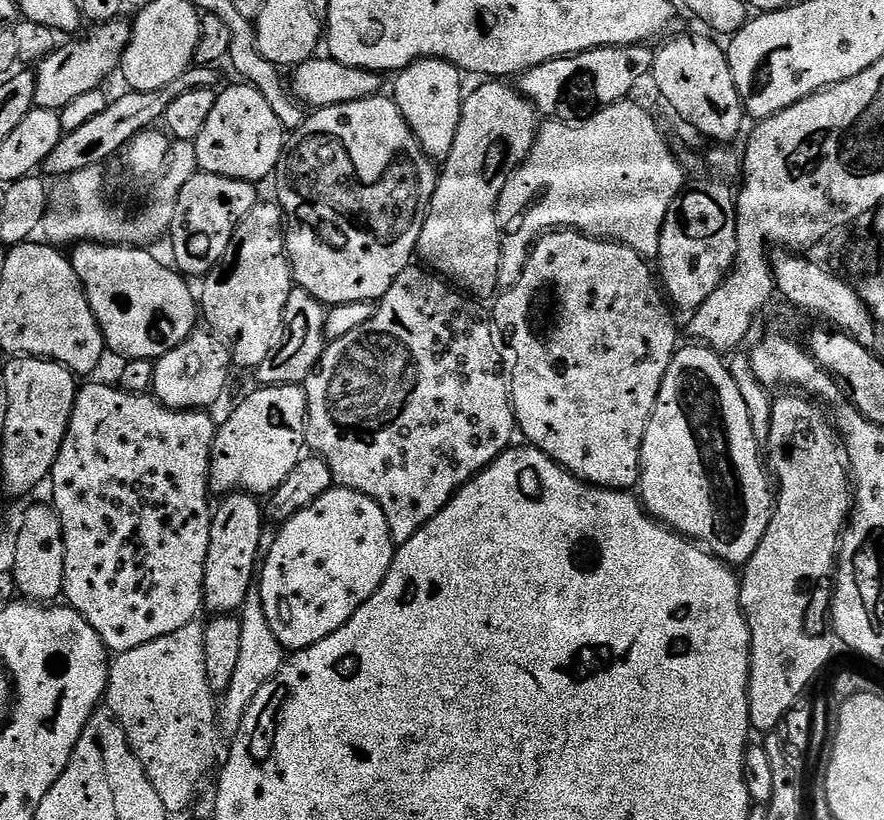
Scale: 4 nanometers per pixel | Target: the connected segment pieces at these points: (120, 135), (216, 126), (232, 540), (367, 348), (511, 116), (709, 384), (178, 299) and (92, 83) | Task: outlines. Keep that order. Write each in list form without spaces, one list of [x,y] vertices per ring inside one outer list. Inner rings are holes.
[[[193,66],[186,70],[186,74],[182,74],[182,78],[174,78],[170,86],[162,86],[162,90],[146,90],[145,92],[124,90],[117,100],[116,97],[109,99],[106,110],[102,110],[102,114],[97,114],[91,122],[86,122],[78,130],[64,134],[58,146],[54,146],[50,158],[46,158],[42,166],[43,175],[63,178],[83,168],[107,165],[107,160],[115,152],[123,153],[128,143],[140,132],[149,131],[153,126],[159,125],[163,121],[166,110],[170,110],[170,102],[174,102],[174,98],[186,94],[186,90],[215,89],[216,83],[220,80],[216,71],[217,69],[212,66]]]
[[[236,82],[233,88],[217,95],[214,110],[210,110],[210,118],[206,118],[206,126],[202,126],[202,134],[198,134],[194,143],[199,171],[261,182],[276,171],[284,152],[286,129],[278,122],[270,102],[266,102],[256,88]]]
[[[230,492],[223,497],[221,504],[215,505],[210,526],[210,550],[206,554],[204,571],[204,608],[212,614],[236,614],[248,602],[248,591],[257,579],[256,557],[258,542],[266,525],[266,512],[257,497],[246,492]]]
[[[409,266],[398,278],[394,286],[378,302],[376,313],[365,324],[349,330],[345,336],[329,343],[324,349],[324,356],[314,371],[308,375],[302,387],[308,399],[308,422],[306,425],[306,444],[315,455],[324,459],[330,466],[333,485],[352,488],[366,494],[382,506],[386,522],[390,526],[393,545],[399,546],[410,542],[423,524],[430,522],[454,498],[462,485],[469,484],[483,468],[488,468],[501,454],[507,452],[513,443],[512,435],[517,435],[516,415],[512,413],[512,393],[506,368],[500,365],[500,348],[493,321],[479,308],[475,299],[469,298],[463,291],[449,286],[439,275],[423,267]]]
[[[480,82],[480,85],[478,85],[473,92],[471,89],[471,91],[465,95],[464,105],[460,111],[460,121],[458,122],[458,134],[454,134],[454,150],[450,150],[450,154],[442,161],[442,171],[437,175],[436,189],[432,195],[428,213],[424,219],[422,234],[416,243],[419,259],[421,256],[421,258],[425,260],[423,263],[427,265],[433,273],[439,274],[445,281],[451,282],[457,289],[463,290],[472,298],[488,296],[492,291],[495,293],[497,289],[500,288],[500,283],[498,282],[498,266],[500,265],[500,223],[496,217],[496,203],[502,194],[502,190],[506,186],[506,182],[512,177],[512,171],[514,171],[515,168],[519,168],[520,165],[524,163],[524,159],[530,154],[530,150],[536,141],[536,134],[539,132],[542,123],[541,117],[538,115],[534,105],[515,87],[507,88],[504,84],[507,83]]]
[[[703,343],[689,345],[689,348],[677,347],[646,426],[638,499],[652,519],[707,548],[725,564],[743,566],[758,550],[758,542],[762,542],[762,534],[770,526],[774,490],[762,459],[762,446],[755,440],[745,400],[731,377],[725,357]]]
[[[91,242],[77,243],[70,252],[74,274],[78,274],[84,284],[84,292],[104,336],[106,348],[116,351],[127,361],[155,362],[170,350],[182,346],[182,342],[186,342],[186,338],[190,338],[198,328],[198,296],[194,288],[192,292],[191,286],[188,285],[191,283],[175,267],[167,268],[158,257],[151,256],[148,252],[151,251],[147,247],[134,248],[123,244]]]
[[[117,18],[108,24],[98,24],[91,29],[85,40],[72,38],[69,44],[61,43],[56,51],[46,59],[39,61],[35,69],[36,101],[35,107],[62,109],[74,98],[86,94],[86,90],[101,87],[111,72],[115,73],[120,66],[126,46],[132,37],[132,25],[124,18]],[[40,68],[40,69],[38,69]]]

